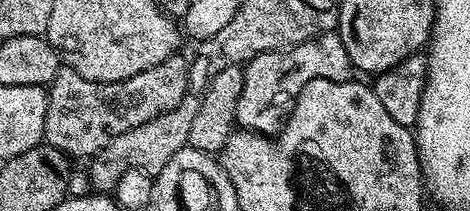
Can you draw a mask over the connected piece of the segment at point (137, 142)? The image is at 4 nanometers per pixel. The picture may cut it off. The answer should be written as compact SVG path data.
M188 100L179 102L171 111L159 115L155 119L147 119L147 123L139 123L139 127L131 127L131 131L123 131L105 149L100 149L87 165L89 184L98 194L109 195L114 192L123 179L123 175L132 169L141 169L144 173L155 175L167 167L171 155L175 151L186 148L191 135L191 119L195 119L195 108Z

